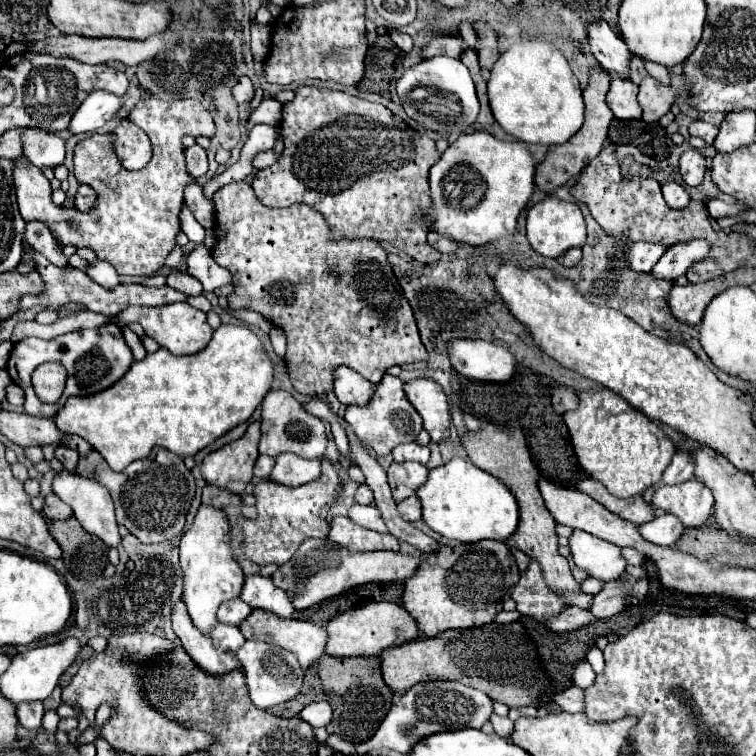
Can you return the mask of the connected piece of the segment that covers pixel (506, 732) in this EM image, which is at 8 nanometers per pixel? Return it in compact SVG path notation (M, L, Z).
M497 714L491 716L491 724L493 724L495 732L497 732L499 736L503 736L503 738L509 738L511 732L513 732L513 728L515 728L515 724L513 724L509 718L501 718L501 716L497 716Z

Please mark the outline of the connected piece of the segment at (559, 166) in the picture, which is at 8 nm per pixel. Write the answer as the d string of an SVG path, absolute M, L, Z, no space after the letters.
M593 70L587 88L583 90L583 100L585 100L585 124L581 126L581 130L565 144L559 146L551 146L547 158L537 166L537 174L535 174L535 184L539 190L543 190L545 194L553 194L557 188L565 186L571 178L575 178L603 148L603 142L607 140L607 128L613 120L613 112L605 102L605 96L609 92L609 74L605 70Z

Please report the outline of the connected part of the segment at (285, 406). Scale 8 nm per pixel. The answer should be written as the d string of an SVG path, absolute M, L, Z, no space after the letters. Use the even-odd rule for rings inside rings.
M269 390L261 404L261 440L259 454L279 456L283 452L293 452L303 458L321 458L327 448L327 432L323 422L309 414L289 392Z

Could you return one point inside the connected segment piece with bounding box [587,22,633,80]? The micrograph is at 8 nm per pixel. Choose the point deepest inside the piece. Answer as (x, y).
(613, 54)

